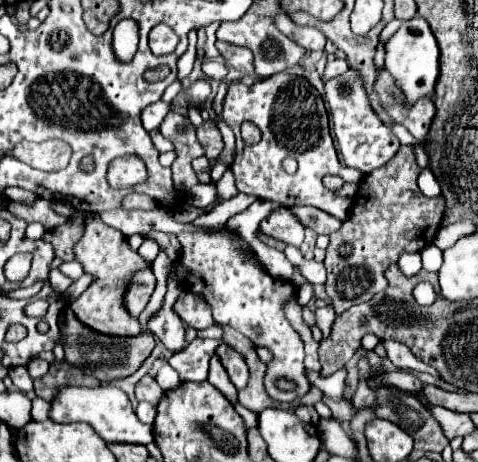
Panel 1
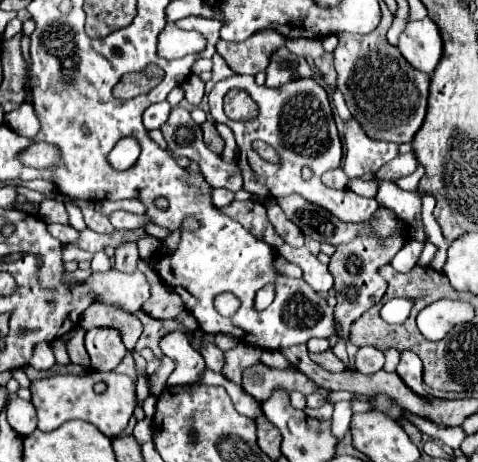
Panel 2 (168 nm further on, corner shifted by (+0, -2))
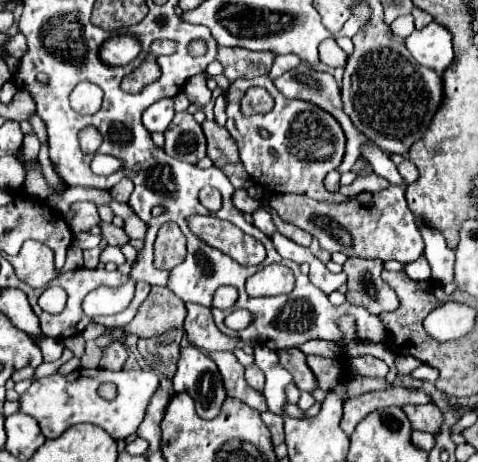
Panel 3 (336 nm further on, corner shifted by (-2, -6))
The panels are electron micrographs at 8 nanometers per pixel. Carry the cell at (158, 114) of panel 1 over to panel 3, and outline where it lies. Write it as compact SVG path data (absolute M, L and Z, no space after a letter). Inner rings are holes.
M162 98L154 102L142 116L142 122L148 132L164 132L174 116L174 102L170 98Z

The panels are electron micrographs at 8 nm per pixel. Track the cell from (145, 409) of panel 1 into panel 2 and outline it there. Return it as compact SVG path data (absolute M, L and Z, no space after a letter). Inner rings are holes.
M144 418L142 422L138 422L136 426L134 426L134 438L136 438L136 442L138 444L144 444L144 442L150 442L152 440L152 430L150 430L150 418Z

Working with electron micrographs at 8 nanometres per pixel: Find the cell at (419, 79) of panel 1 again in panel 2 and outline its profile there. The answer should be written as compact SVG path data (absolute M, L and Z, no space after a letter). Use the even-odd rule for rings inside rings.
M416 20L406 26L398 38L398 48L402 56L416 68L426 74L432 74L442 58L442 36L438 26L430 20Z

